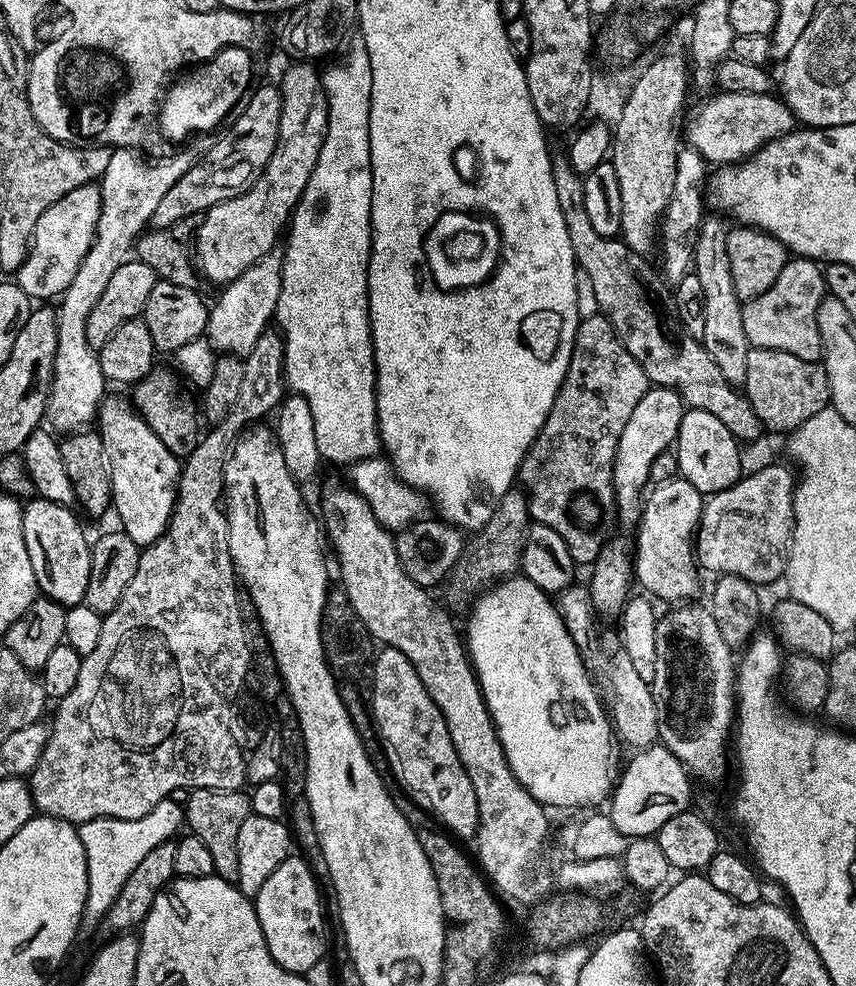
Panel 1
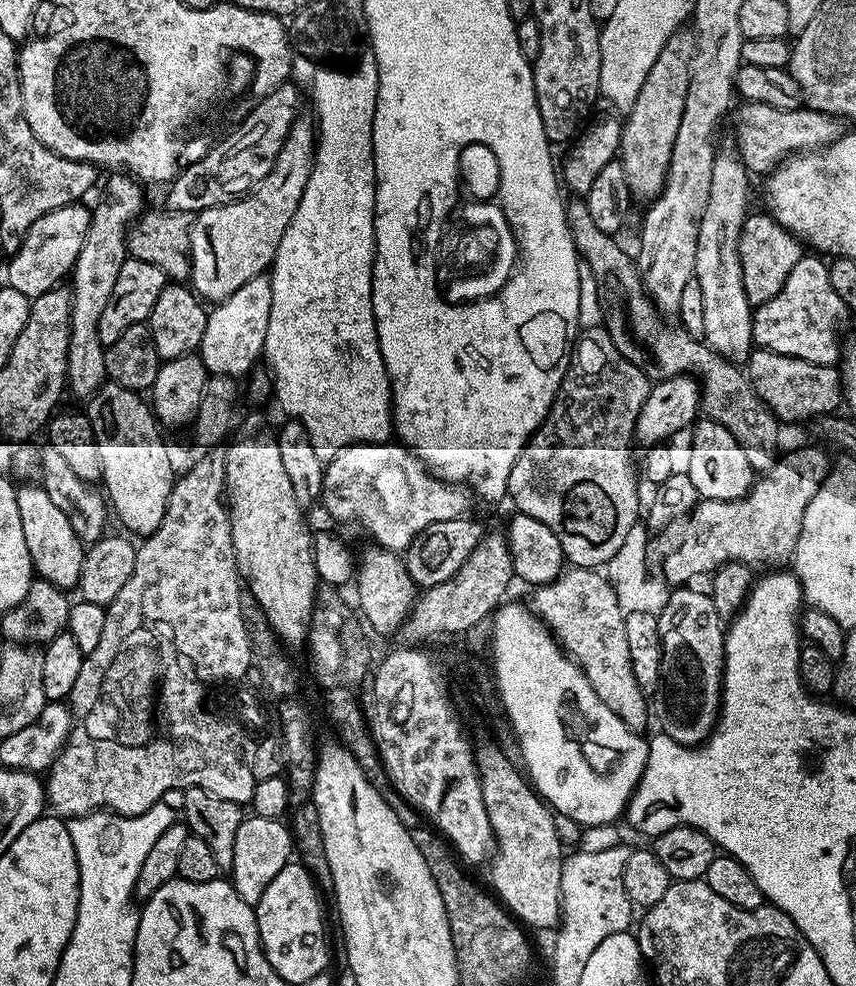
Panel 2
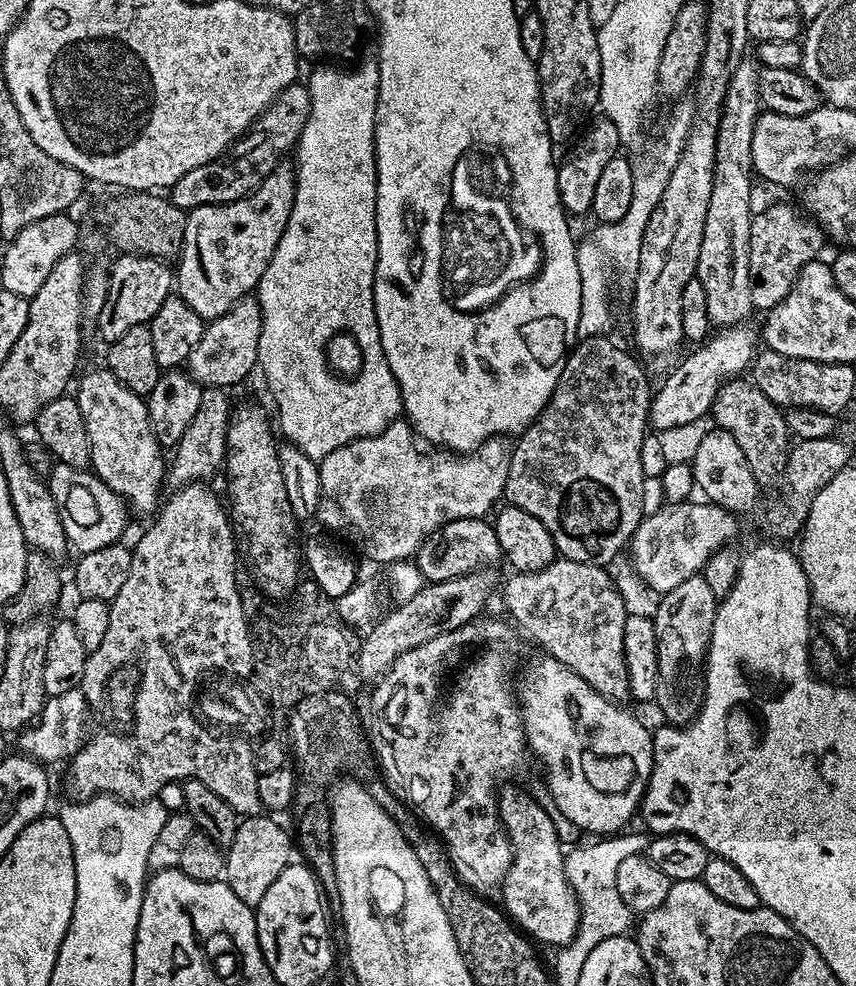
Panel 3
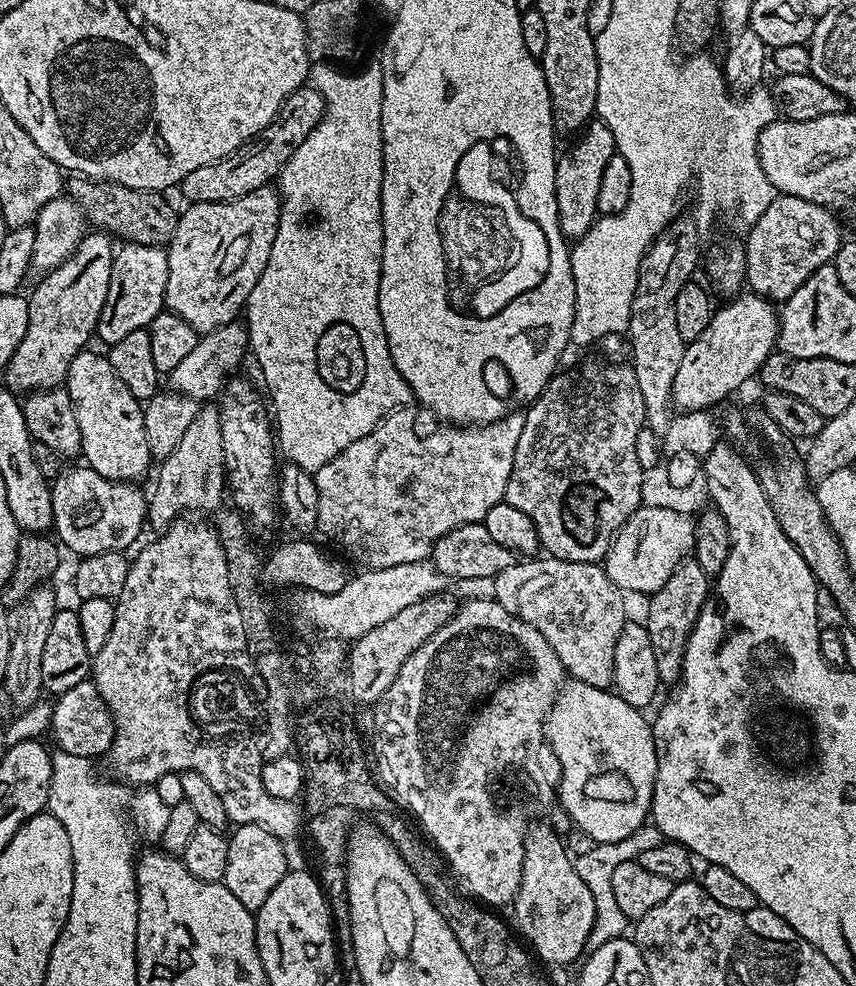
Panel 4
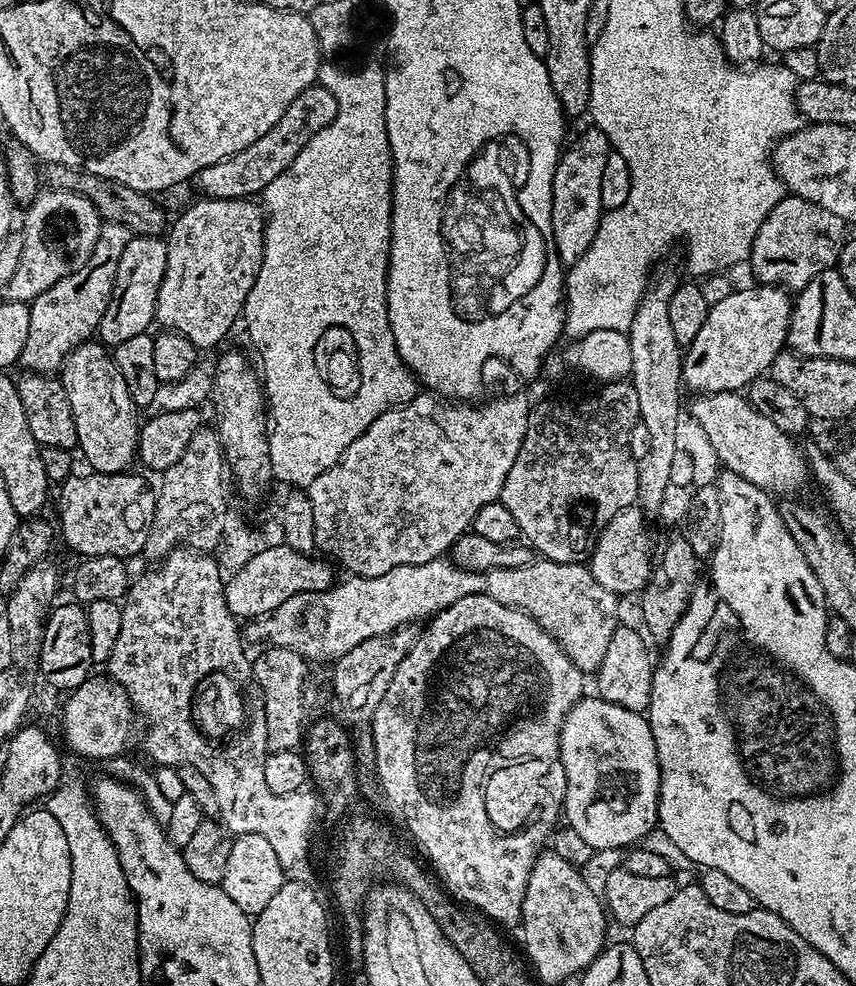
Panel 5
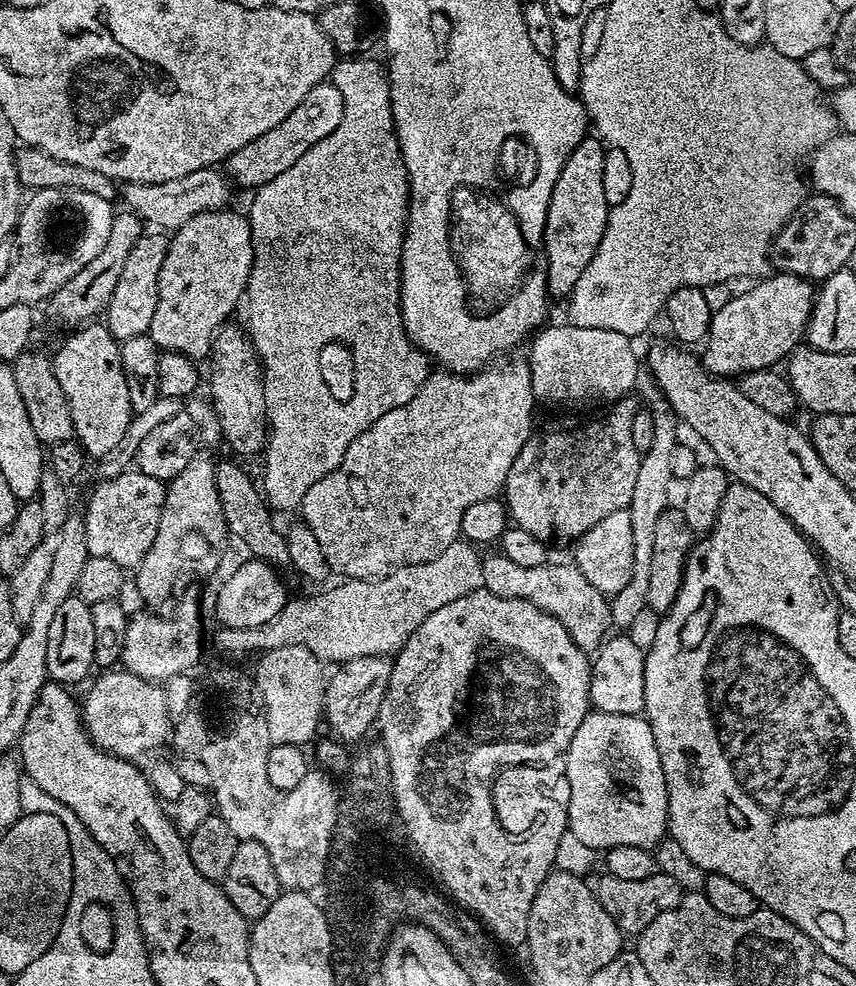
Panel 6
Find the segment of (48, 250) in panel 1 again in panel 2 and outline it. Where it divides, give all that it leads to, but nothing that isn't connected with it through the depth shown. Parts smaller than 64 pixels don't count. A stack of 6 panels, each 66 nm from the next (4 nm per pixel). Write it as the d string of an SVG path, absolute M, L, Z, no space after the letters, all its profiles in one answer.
M83 203L67 204L58 210L50 210L30 226L18 251L11 253L6 270L7 285L19 290L29 299L40 297L57 287L71 273L78 262L82 242L86 242L86 230L90 230L91 211Z

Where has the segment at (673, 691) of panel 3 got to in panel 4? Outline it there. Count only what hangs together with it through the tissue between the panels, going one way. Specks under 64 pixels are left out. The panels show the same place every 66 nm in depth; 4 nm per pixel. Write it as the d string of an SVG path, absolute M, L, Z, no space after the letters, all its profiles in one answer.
M685 559L666 578L658 591L651 593L648 604L648 620L646 627L650 634L650 642L654 646L654 654L658 662L658 674L661 681L675 681L680 674L680 662L684 655L684 644L688 640L698 614L704 609L710 596L710 577L698 566L695 559Z

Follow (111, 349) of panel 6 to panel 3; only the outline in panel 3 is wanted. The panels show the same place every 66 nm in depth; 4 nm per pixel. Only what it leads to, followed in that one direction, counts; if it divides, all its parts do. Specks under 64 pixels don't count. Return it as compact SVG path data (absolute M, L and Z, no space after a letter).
M100 366L82 376L79 377L80 385L79 380L75 385L74 398L78 402L78 410L82 410L82 422L86 422L86 434L90 438L91 471L106 482L116 496L123 498L133 513L155 513L162 500L160 487L163 489L166 484L166 456L160 453L163 452L162 446L152 433L145 397L134 394L122 382L118 382L116 375L109 372L107 367Z

